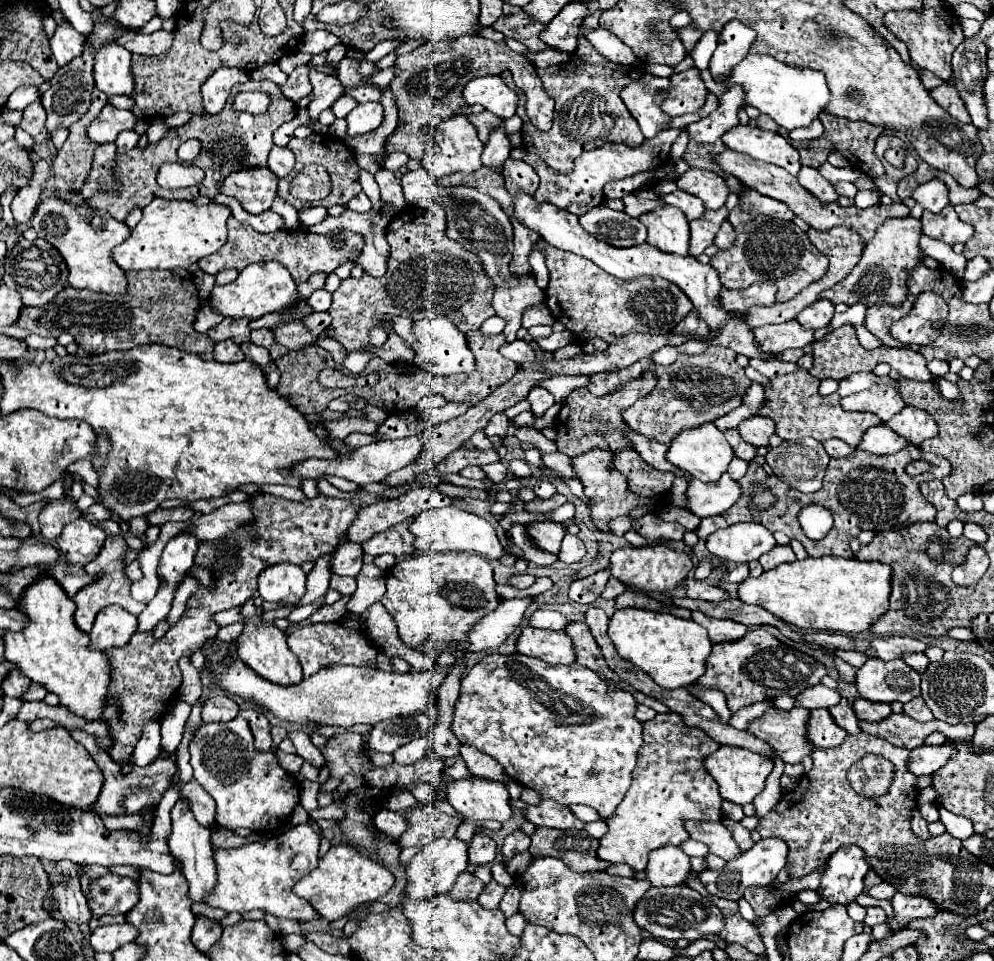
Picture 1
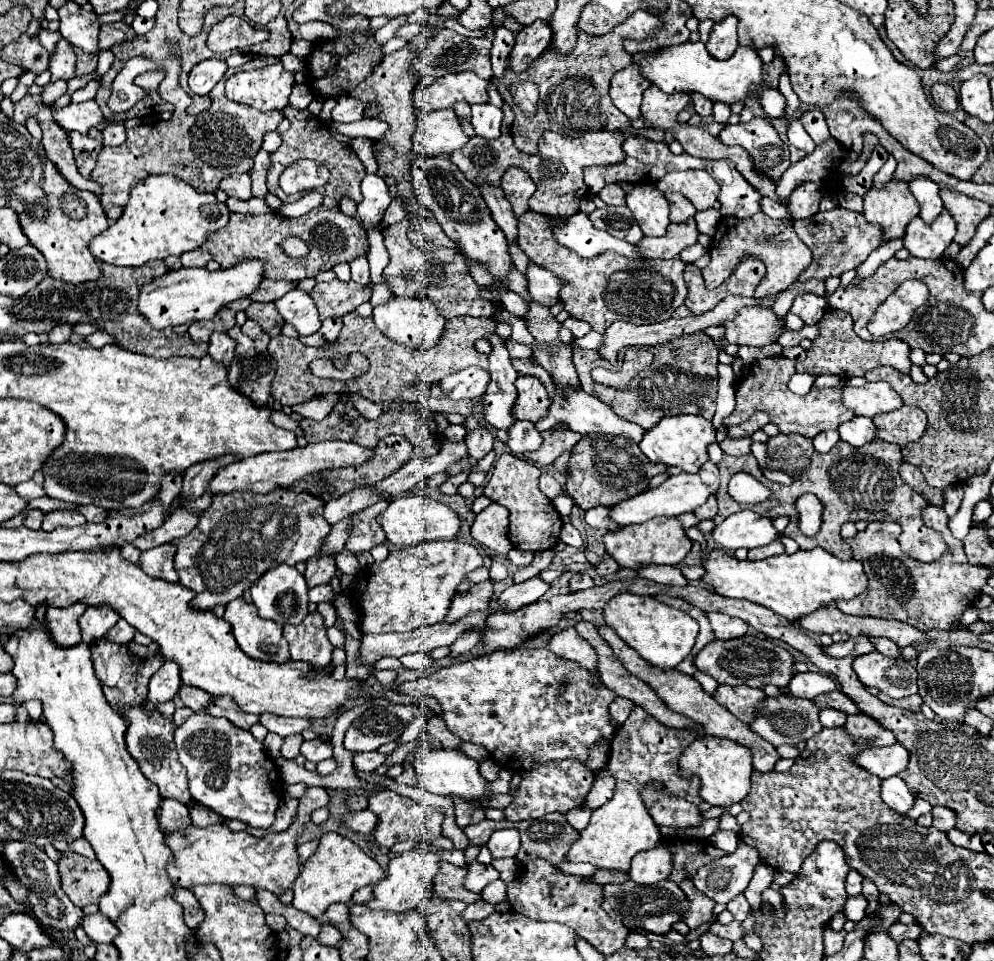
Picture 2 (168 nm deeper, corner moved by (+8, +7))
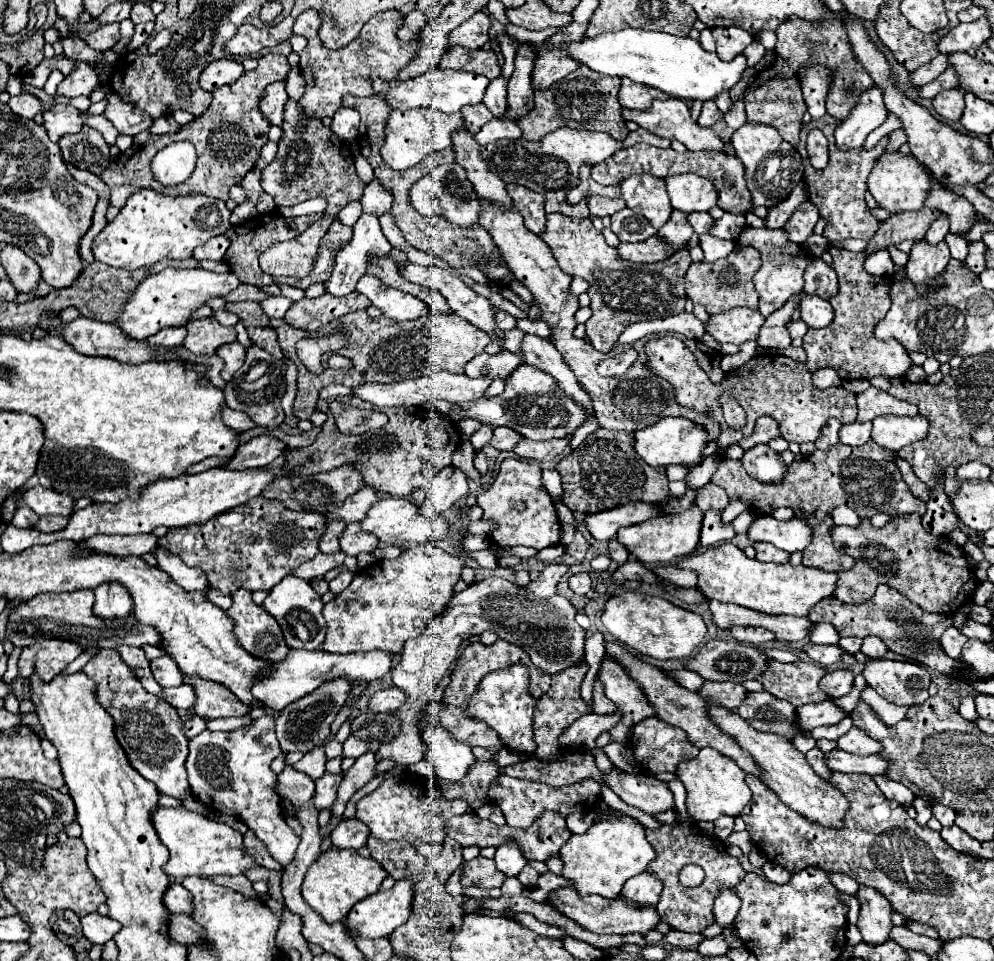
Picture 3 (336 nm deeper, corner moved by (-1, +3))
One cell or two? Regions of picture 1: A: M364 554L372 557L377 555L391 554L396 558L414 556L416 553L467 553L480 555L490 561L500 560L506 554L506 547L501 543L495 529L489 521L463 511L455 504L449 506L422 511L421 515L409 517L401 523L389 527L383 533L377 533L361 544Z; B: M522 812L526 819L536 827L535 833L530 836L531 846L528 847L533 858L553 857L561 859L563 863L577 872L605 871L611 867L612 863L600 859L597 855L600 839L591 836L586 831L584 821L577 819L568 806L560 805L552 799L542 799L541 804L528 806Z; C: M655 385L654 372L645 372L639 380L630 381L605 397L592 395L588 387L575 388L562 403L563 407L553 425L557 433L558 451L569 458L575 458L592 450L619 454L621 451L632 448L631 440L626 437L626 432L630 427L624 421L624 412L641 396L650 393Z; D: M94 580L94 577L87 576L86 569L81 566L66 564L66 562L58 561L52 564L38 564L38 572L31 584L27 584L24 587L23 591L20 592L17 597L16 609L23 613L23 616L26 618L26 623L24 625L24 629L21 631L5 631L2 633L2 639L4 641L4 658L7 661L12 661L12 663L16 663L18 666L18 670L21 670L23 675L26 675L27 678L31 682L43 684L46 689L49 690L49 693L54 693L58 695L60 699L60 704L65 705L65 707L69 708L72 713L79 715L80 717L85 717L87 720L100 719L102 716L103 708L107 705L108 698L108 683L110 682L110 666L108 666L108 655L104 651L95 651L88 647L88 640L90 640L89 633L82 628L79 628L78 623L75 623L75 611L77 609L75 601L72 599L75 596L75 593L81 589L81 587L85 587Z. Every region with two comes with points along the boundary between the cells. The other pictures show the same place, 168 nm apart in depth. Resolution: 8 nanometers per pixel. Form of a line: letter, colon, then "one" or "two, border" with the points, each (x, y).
A: two, border (414, 518), (408, 525), (408, 530), (414, 536), (413, 544), (417, 552)
B: two, border (536, 828), (539, 825), (562, 829), (583, 828)
C: one
D: two, border (45, 565), (45, 569), (71, 598)

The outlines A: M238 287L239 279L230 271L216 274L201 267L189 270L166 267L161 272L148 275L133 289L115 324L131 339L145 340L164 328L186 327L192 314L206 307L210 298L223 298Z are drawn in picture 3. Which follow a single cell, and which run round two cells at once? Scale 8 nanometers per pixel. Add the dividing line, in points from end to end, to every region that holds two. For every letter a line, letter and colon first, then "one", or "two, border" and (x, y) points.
A: one

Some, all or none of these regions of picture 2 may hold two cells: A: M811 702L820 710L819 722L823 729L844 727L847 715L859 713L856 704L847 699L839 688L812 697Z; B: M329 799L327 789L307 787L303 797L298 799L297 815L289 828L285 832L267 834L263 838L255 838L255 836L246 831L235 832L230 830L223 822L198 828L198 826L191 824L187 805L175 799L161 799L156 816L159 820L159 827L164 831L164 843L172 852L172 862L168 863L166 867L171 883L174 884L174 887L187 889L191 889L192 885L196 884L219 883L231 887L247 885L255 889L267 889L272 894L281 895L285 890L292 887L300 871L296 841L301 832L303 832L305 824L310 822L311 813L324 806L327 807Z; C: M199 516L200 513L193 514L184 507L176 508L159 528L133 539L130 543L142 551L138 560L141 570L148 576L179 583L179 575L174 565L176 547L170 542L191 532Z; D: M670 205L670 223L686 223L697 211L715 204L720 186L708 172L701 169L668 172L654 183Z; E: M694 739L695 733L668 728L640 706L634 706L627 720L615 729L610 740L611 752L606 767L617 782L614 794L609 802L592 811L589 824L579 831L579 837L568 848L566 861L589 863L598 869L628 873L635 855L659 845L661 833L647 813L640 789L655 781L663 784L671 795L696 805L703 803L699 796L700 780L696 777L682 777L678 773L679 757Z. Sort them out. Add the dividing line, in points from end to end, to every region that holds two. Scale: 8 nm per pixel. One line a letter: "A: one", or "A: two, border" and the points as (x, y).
A: two, border (820, 711), (829, 707), (847, 714)
B: two, border (191, 824), (180, 830), (166, 831), (164, 833)
C: two, border (169, 543), (162, 543), (142, 551)
D: two, border (664, 193), (671, 191), (682, 194), (698, 210)
E: one

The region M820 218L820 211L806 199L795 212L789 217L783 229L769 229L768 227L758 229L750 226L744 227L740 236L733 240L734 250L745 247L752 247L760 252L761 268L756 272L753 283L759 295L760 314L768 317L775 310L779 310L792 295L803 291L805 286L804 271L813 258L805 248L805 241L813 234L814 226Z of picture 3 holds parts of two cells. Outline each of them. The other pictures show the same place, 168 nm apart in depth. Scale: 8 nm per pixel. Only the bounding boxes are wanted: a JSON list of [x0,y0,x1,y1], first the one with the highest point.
[[783,199,820,245],[733,226,813,317]]

